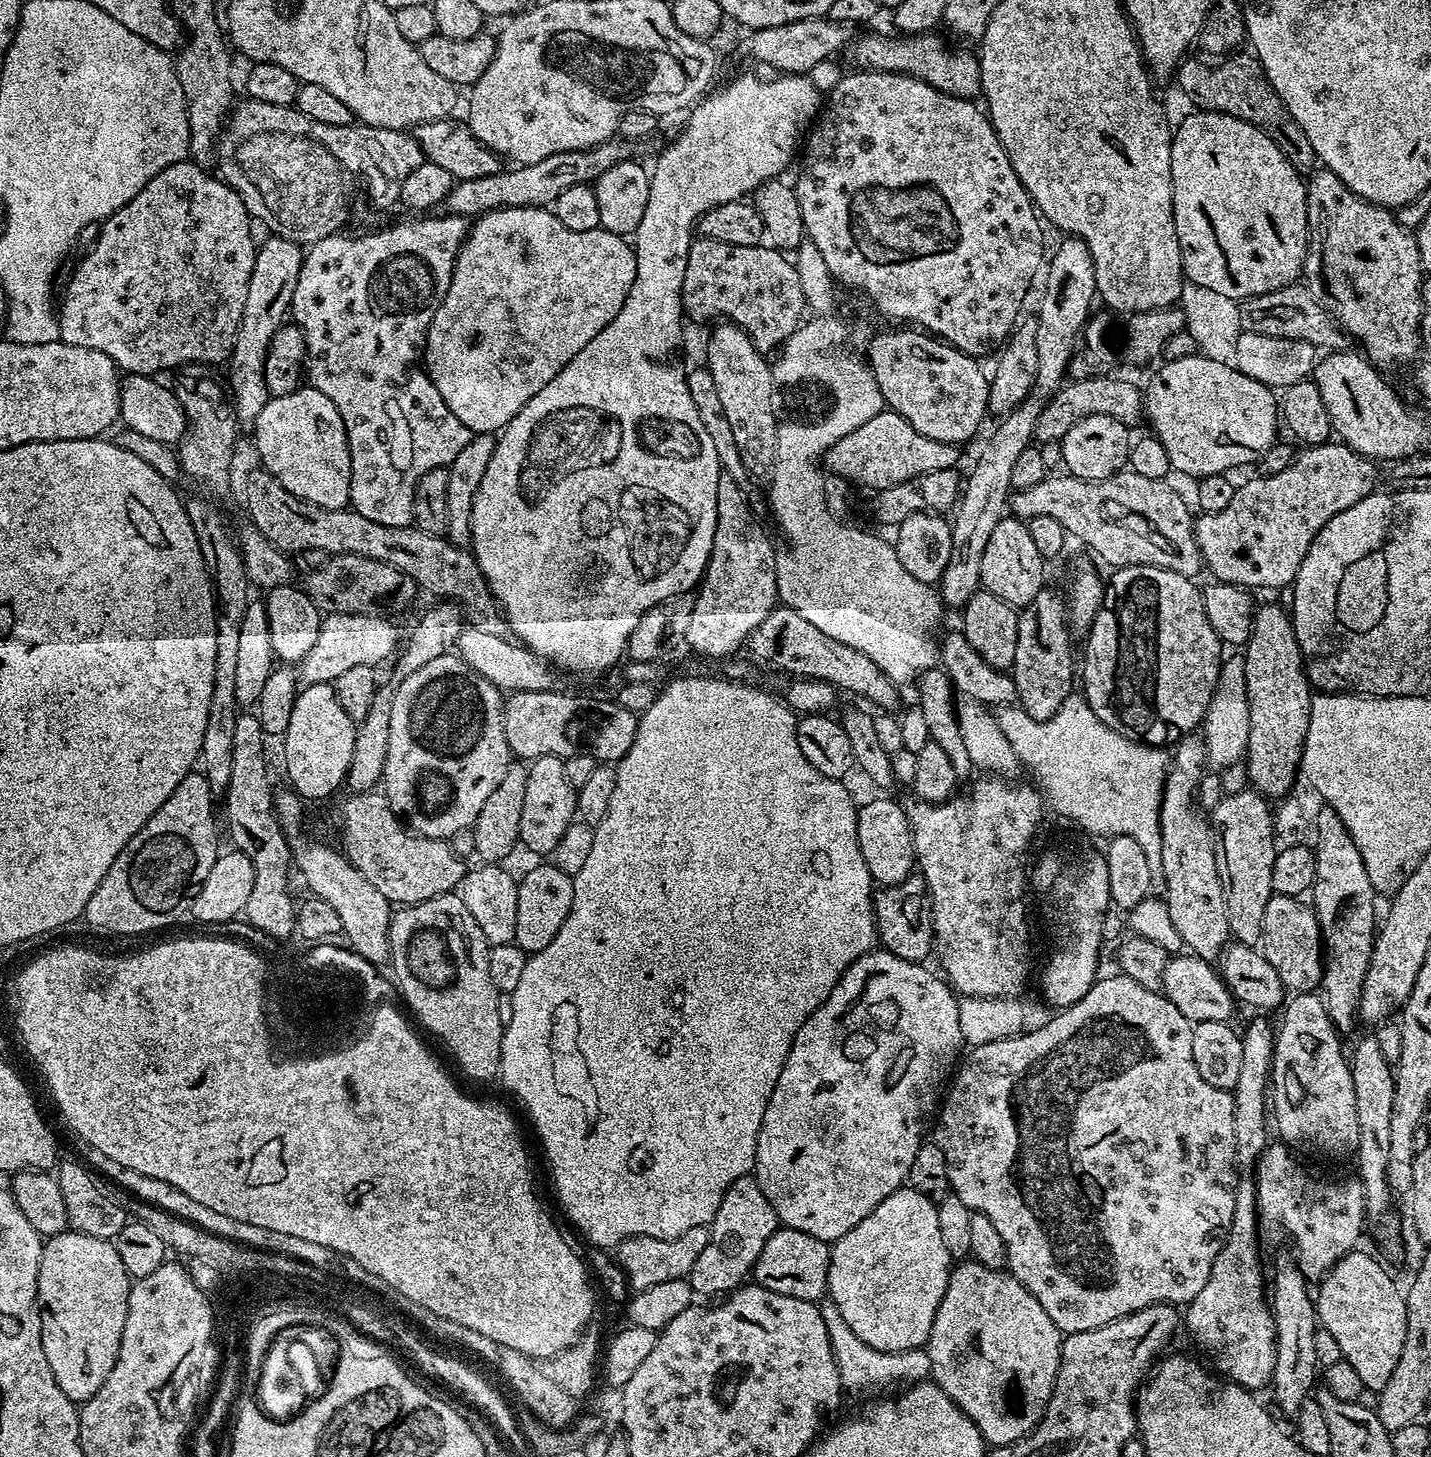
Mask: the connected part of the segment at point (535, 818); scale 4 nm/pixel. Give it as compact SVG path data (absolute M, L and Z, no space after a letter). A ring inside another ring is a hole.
M543 756L527 765L526 798L522 802L522 822L518 822L519 843L525 844L540 858L547 857L558 846L558 838L577 819L576 789L566 782L564 760L559 756Z

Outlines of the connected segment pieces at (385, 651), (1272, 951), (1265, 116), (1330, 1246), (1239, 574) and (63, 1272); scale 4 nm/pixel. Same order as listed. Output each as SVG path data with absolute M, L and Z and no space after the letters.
M337 612L325 615L320 622L318 638L315 639L314 646L310 646L310 654L306 654L306 658L298 665L299 679L305 685L331 684L338 678L338 674L343 674L354 666L380 666L398 648L396 628L388 620L391 619L383 615L363 616Z
M1273 894L1266 902L1266 918L1262 922L1262 951L1266 962L1278 970L1289 993L1315 993L1324 978L1320 923L1311 903L1295 896Z
M1228 58L1223 62L1213 63L1216 64L1213 68L1208 64L1203 64L1203 62L1208 63L1203 59L1200 59L1201 61L1185 59L1174 73L1174 81L1176 80L1177 86L1184 91L1184 96L1192 103L1193 109L1230 114L1234 118L1242 118L1246 122L1250 122L1255 128L1262 130L1266 134L1266 138L1270 138L1270 142L1274 142L1274 146L1278 146L1278 150L1282 150L1282 154L1286 154L1286 158L1290 162L1290 166L1294 166L1294 170L1298 170L1301 174L1311 173L1318 164L1314 146L1310 146L1310 138L1306 138L1306 134L1302 134L1302 130L1298 126L1298 122L1294 122L1290 110L1286 110L1282 98L1278 98L1278 94L1270 86L1259 60L1255 58L1232 59Z
M1272 1142L1256 1161L1254 1179L1256 1181L1256 1206L1258 1215L1265 1225L1281 1228L1296 1243L1294 1255L1296 1262L1309 1278L1323 1277L1341 1258L1357 1247L1360 1231L1365 1231L1366 1190L1358 1178L1352 1180L1331 1180L1328 1176L1319 1176L1300 1165L1293 1149L1284 1142Z
M1329 442L1297 451L1296 460L1279 474L1257 475L1256 480L1248 480L1244 485L1241 483L1226 510L1218 514L1206 512L1195 517L1196 541L1203 567L1207 571L1209 568L1221 584L1238 584L1245 590L1287 589L1295 581L1302 558L1306 558L1306 550L1310 550L1310 542L1314 542L1318 530L1322 530L1334 514L1342 514L1342 510L1354 506L1354 502L1362 502L1362 498L1377 491L1376 468L1377 465L1367 456L1358 455L1342 443Z
M71 1230L44 1240L36 1291L42 1322L42 1350L46 1354L46 1362L50 1362L54 1382L58 1382L58 1390L73 1402L83 1402L98 1394L102 1382L106 1382L110 1370L114 1370L128 1309L129 1287L128 1271L126 1266L122 1266L122 1258L118 1258L113 1241Z

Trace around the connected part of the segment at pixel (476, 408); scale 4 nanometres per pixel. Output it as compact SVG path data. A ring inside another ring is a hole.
M547 207L499 208L487 212L485 216L475 217L468 237L460 247L460 253L456 255L450 290L446 290L446 298L442 298L428 327L422 367L428 373L434 390L442 394L442 402L450 406L450 414L454 414L454 418L458 418L462 426L469 428L473 434L499 433L511 422L514 414L518 414L518 410L522 410L522 406L526 406L526 402L530 402L530 398L534 398L534 394L538 394L538 390L542 390L542 386L546 386L546 382L550 382L550 378L554 378L554 374L558 374L558 370L562 370L562 366L566 366L570 358L579 354L582 346L586 346L586 342L590 342L594 334L601 332L612 321L614 314L618 314L618 310L622 310L635 277L636 253L633 245L625 237L610 234L605 228L581 232L566 230L566 226L562 226L562 222L558 222L556 215Z

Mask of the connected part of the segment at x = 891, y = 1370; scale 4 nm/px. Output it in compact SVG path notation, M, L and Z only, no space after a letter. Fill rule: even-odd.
M825 1298L819 1301L819 1305L822 1322L826 1322L826 1330L830 1334L830 1346L834 1350L841 1389L848 1391L849 1388L852 1392L864 1392L867 1388L884 1388L887 1384L898 1383L899 1380L920 1382L931 1373L930 1358L924 1348L905 1352L874 1350L874 1346L866 1346L866 1342L862 1342L858 1334L854 1334L854 1330L846 1326L838 1306L834 1306L832 1300Z

